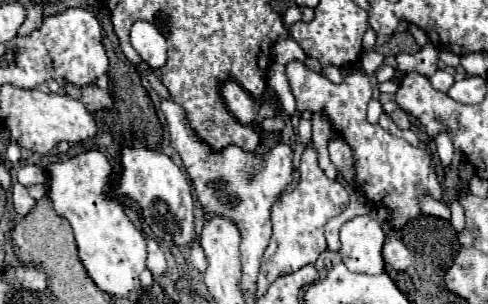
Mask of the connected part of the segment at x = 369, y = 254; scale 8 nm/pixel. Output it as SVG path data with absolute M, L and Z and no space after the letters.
M356 216L340 228L342 262L352 272L382 274L384 272L384 232L372 216Z

